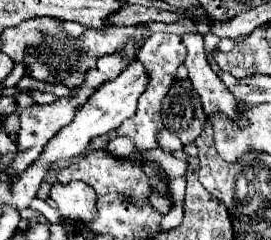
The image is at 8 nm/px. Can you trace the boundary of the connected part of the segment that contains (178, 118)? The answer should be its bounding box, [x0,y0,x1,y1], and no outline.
[161,79,205,145]

